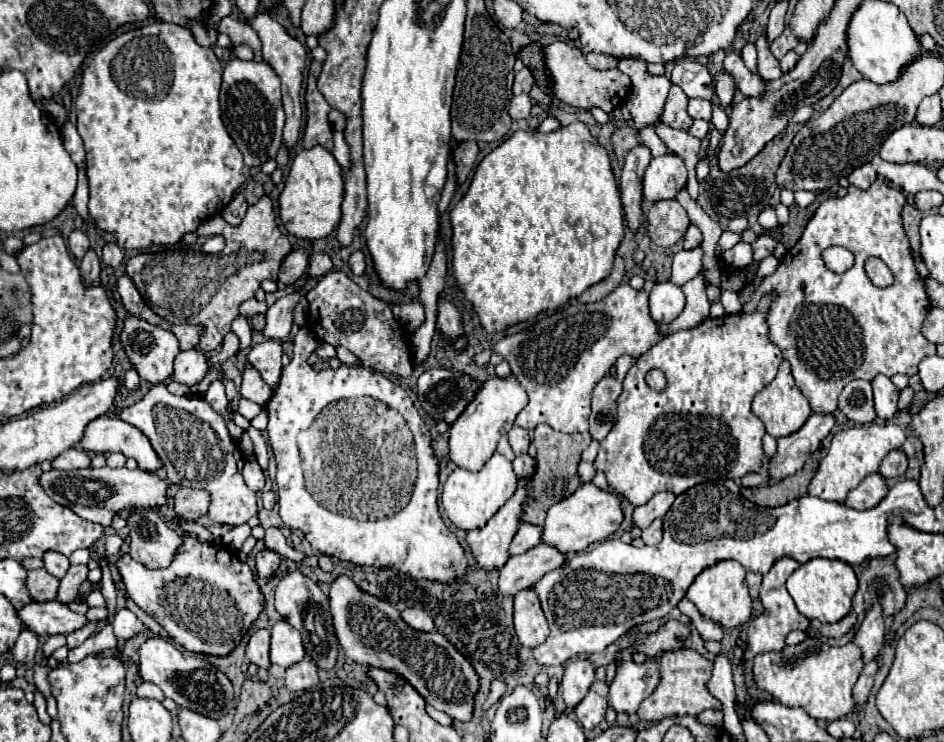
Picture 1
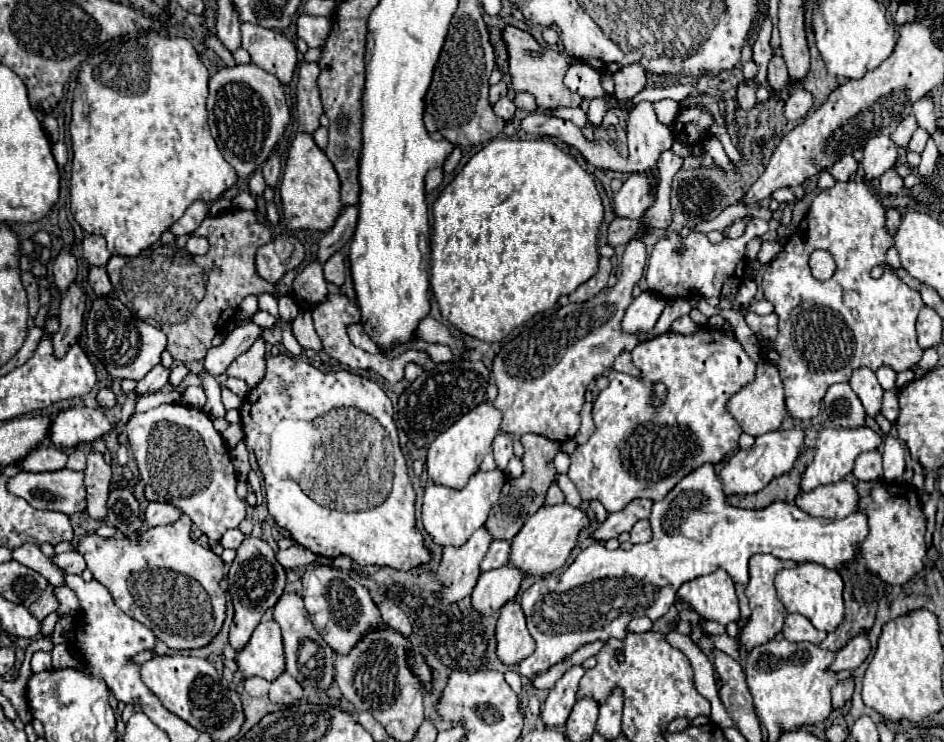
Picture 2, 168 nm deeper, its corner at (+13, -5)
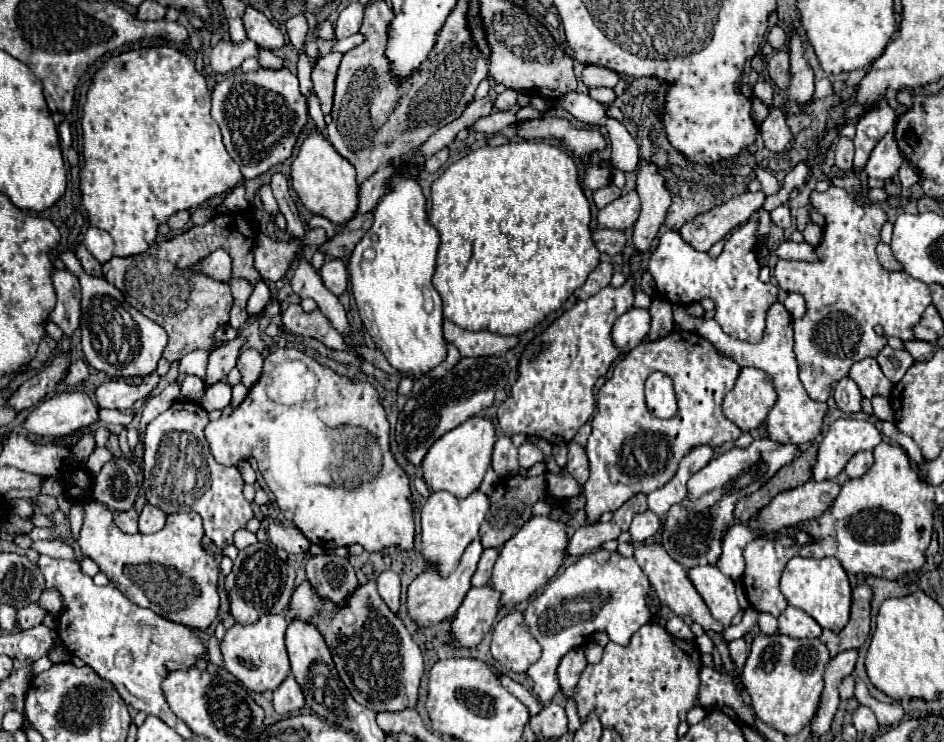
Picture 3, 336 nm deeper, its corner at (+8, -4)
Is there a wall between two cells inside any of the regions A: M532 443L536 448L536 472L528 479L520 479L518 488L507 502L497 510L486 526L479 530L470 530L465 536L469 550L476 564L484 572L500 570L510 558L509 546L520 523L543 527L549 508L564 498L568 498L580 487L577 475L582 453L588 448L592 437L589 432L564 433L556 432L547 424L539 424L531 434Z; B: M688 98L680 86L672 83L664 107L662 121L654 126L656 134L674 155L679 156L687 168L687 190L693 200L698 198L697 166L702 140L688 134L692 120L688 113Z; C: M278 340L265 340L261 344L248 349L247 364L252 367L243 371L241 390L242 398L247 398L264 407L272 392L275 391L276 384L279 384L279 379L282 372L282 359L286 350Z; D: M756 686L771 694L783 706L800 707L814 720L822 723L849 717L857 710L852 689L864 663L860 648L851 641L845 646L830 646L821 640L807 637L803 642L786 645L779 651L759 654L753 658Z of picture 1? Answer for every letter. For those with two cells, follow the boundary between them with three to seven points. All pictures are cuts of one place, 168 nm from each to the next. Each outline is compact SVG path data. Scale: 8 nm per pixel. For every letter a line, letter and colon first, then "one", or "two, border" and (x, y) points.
A: two, border (528, 479), (525, 485), (526, 496), (522, 505), (521, 522)
B: two, border (662, 120), (672, 127), (687, 131)
C: two, border (252, 367), (262, 379), (274, 390)
D: one

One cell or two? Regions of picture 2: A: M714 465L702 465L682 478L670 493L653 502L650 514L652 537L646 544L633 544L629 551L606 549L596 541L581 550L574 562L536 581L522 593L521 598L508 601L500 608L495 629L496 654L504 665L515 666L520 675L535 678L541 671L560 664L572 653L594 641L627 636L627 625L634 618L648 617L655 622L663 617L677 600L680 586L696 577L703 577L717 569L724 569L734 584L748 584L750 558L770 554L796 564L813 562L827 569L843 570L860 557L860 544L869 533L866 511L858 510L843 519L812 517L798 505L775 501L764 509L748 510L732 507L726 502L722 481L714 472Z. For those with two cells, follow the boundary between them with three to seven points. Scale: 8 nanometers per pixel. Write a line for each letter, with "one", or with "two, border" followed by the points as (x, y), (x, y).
A: two, border (518, 599), (526, 621), (527, 631), (534, 641), (534, 650), (516, 666)

